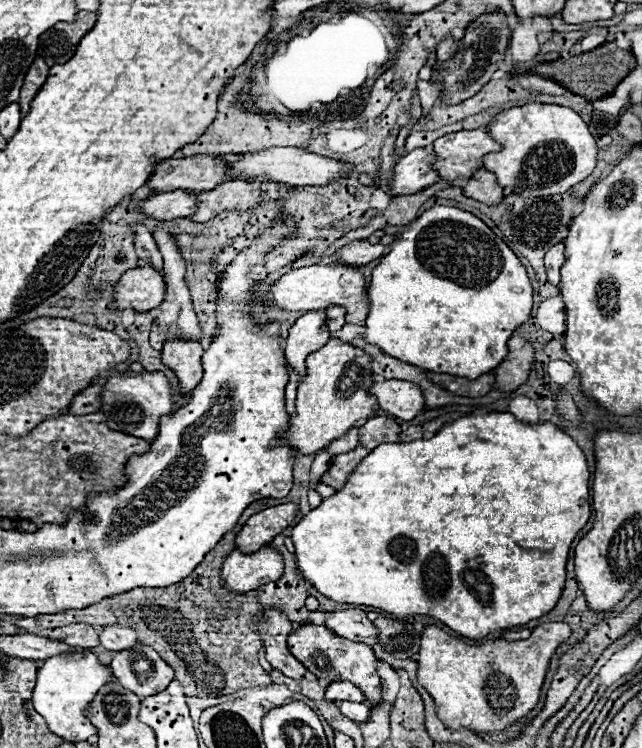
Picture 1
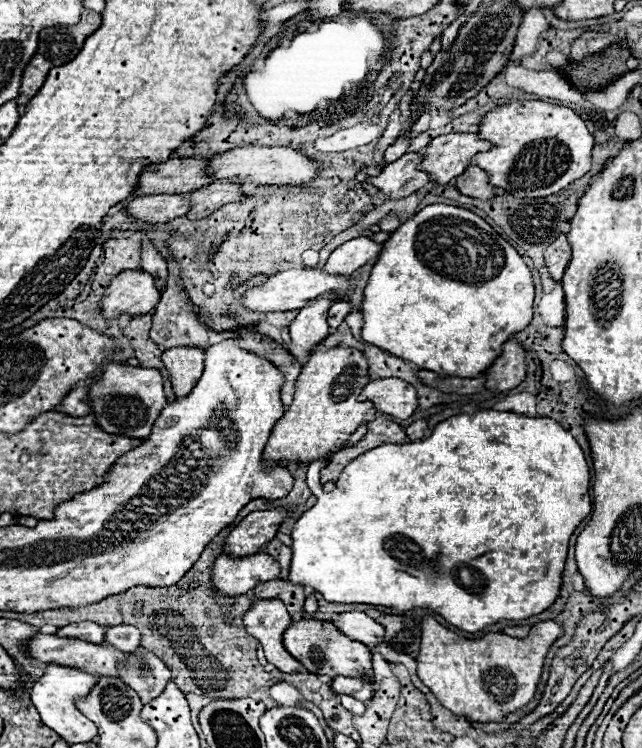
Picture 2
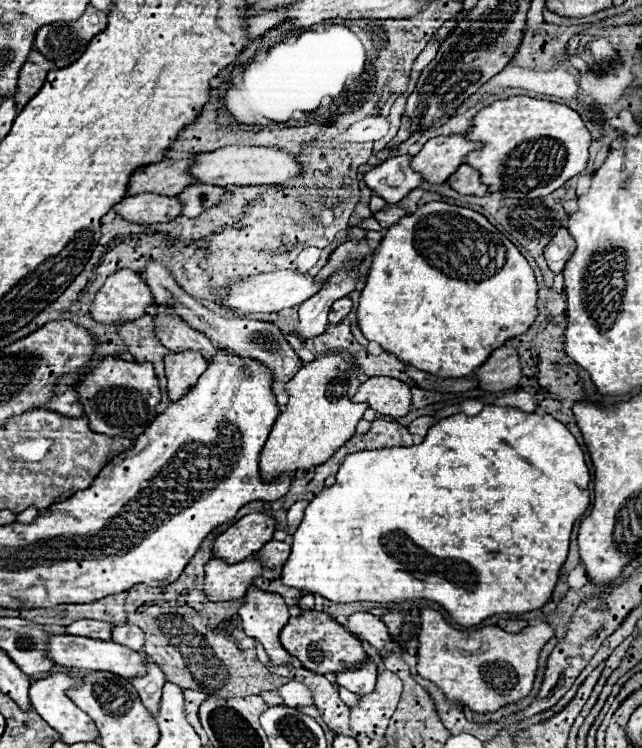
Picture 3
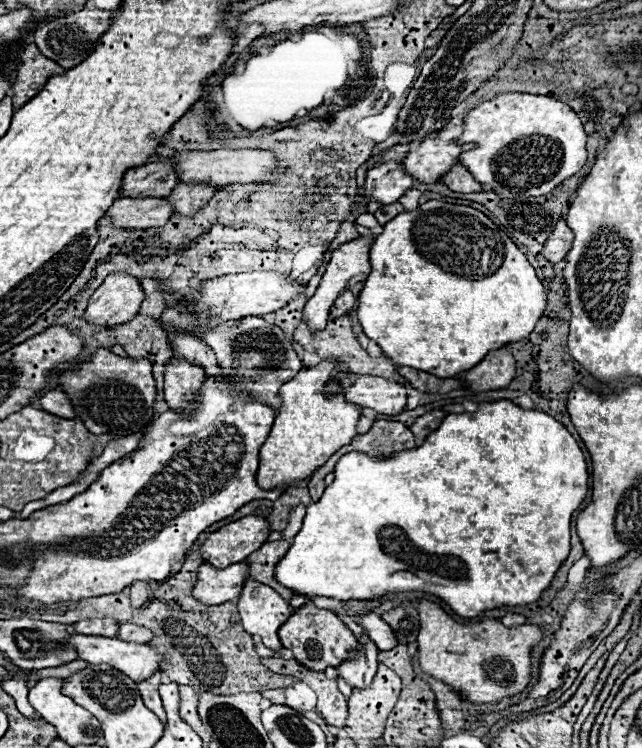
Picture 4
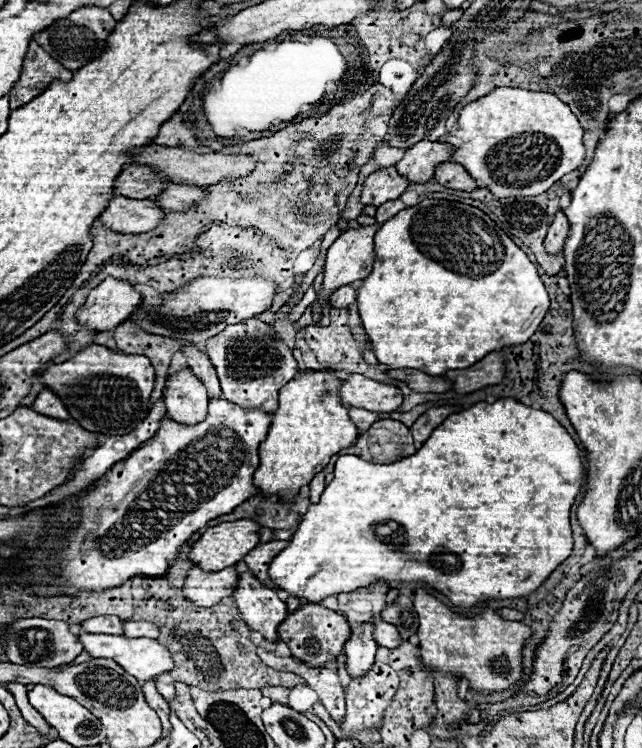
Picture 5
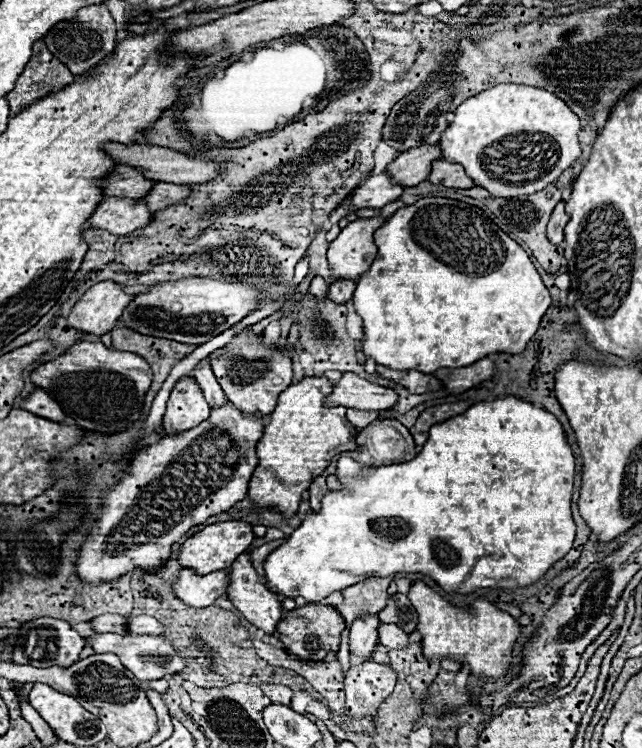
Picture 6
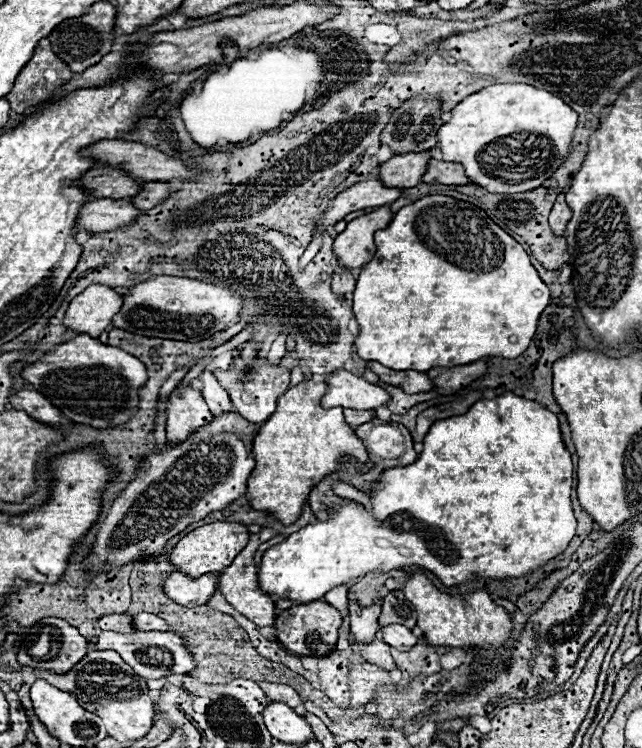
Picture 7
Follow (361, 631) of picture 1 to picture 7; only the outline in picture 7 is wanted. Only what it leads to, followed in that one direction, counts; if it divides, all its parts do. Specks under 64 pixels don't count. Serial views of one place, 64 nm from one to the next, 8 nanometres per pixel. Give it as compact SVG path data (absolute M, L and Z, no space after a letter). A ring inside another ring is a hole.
M390 624L390 626L384 626L382 628L382 640L392 646L392 648L398 648L402 652L406 652L406 648L412 648L418 638L412 636L412 632L406 628L406 626L400 626L400 624Z

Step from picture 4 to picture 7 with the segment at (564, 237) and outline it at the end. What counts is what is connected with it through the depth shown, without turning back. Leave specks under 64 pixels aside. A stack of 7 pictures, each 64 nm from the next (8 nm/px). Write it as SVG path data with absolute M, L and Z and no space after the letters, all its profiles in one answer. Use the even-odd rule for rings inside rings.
M560 194L552 212L550 212L550 220L548 220L550 230L552 230L554 236L564 236L564 226L570 220L570 216L572 216L572 212L568 210L568 206L564 202L564 194Z

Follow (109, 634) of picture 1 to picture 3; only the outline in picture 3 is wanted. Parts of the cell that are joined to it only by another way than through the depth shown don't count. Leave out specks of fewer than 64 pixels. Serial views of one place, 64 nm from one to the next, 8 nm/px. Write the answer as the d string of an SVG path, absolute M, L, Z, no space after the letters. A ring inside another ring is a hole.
M132 624L114 626L112 640L116 644L122 644L122 646L130 648L130 650L142 650L142 646L144 646L144 632L138 626L132 626Z

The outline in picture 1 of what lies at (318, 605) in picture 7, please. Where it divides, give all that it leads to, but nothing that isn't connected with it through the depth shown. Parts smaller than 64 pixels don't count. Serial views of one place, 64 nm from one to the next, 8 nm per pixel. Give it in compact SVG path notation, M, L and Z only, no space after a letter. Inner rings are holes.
M302 624L298 630L294 630L288 636L288 646L290 646L290 652L316 678L324 678L328 682L340 682L340 680L352 682L354 686L358 686L362 690L370 708L374 708L382 702L382 684L380 684L380 676L376 672L378 660L370 646L366 646L362 642L342 640L340 636L334 636L334 632L326 630L326 626L314 626L314 624Z

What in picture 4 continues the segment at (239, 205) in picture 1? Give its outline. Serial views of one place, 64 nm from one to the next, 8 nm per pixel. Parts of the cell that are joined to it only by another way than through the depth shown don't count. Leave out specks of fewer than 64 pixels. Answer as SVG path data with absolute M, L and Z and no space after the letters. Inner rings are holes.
M178 184L178 188L174 188L168 200L174 204L178 214L192 216L200 208L204 208L214 194L216 194L216 188L208 184Z

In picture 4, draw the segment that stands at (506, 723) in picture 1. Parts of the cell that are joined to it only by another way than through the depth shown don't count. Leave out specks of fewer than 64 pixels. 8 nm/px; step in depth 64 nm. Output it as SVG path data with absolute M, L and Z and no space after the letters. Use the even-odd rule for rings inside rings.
M428 600L418 604L418 614L418 658L422 672L448 684L452 692L464 694L466 700L476 704L496 704L528 688L532 670L530 654L532 648L542 640L544 628L534 624L504 628L498 620L482 620L472 624L456 622L438 604Z

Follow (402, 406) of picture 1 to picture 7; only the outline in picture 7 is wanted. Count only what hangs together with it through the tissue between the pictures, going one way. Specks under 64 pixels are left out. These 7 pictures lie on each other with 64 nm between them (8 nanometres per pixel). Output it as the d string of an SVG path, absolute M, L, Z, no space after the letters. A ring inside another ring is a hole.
M336 370L328 380L328 392L322 398L324 408L342 406L354 410L376 410L378 406L386 406L390 402L390 394L366 382L360 376L354 376L348 370Z

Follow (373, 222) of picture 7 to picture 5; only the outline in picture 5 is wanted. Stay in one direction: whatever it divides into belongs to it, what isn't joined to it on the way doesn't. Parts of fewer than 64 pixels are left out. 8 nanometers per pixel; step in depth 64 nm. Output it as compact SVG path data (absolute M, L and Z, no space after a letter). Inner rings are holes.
M380 224L374 226L360 226L360 228L350 228L348 232L344 232L328 250L326 254L326 266L324 266L324 282L322 282L322 290L318 292L316 300L310 304L312 312L318 312L318 320L314 320L316 324L320 324L322 316L324 316L324 308L332 296L332 292L340 286L352 284L356 280L364 280L370 272L372 272L372 262L374 262L374 234L378 230Z

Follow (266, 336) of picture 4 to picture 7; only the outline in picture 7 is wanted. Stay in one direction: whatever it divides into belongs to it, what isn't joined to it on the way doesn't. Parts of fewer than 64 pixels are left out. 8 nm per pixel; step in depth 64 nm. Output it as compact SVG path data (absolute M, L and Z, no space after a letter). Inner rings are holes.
M256 356L256 360L258 362L262 360L262 362L256 364L254 368L244 368L244 370L216 370L214 376L218 378L218 382L222 386L226 386L236 412L242 414L246 420L250 420L254 424L260 424L260 422L264 422L276 410L278 398L288 390L290 370L284 368L282 364L274 366L266 358L260 358L260 356Z

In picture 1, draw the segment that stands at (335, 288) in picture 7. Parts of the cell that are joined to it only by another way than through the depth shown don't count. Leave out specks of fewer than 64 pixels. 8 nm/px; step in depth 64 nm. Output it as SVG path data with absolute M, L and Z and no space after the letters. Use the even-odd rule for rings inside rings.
M326 308L326 328L330 332L340 330L346 324L344 322L344 314L346 314L344 308Z

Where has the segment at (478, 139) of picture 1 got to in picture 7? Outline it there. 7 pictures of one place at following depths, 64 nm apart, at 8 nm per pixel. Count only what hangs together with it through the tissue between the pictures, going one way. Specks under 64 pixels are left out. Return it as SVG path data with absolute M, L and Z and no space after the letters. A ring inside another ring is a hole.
M428 150L422 152L408 152L408 154L396 154L388 162L380 166L380 178L384 184L398 184L398 188L414 188L422 182L422 176L426 174L428 162L430 162Z

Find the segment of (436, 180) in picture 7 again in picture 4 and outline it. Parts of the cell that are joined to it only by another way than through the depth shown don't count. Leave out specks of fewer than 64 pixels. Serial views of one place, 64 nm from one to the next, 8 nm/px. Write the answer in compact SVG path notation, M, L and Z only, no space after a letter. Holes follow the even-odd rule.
M456 164L444 178L442 178L442 184L446 184L450 190L454 192L482 192L482 184L476 182L476 178L468 172L468 168L464 168L462 164Z

